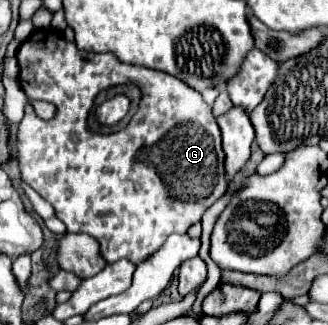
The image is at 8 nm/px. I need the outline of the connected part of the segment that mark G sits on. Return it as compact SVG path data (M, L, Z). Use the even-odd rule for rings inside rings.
M37 29L27 41L23 41L23 45L17 51L17 61L19 61L19 85L21 89L27 93L29 101L31 99L43 99L49 101L53 105L57 105L57 113L51 121L43 121L35 115L33 107L27 105L25 107L25 117L19 125L19 133L17 133L17 159L19 159L19 169L23 175L23 181L33 187L45 201L49 201L57 213L57 217L67 225L69 233L87 233L91 237L95 237L101 245L101 255L107 263L115 263L117 259L129 259L131 263L141 263L141 259L145 259L145 255L151 255L153 251L157 251L157 247L161 247L161 243L165 243L165 239L171 233L187 233L187 229L201 221L201 215L227 191L227 183L225 183L225 153L221 149L221 133L217 127L217 121L211 113L211 107L203 101L199 91L193 91L191 87L185 87L179 79L173 79L173 75L169 77L163 71L155 71L155 69L145 69L141 65L125 65L117 59L113 59L113 55L105 55L105 53L91 53L91 51L79 51L75 47L73 41L67 41L63 37L61 31L53 31L53 29ZM123 83L135 83L141 89L141 101L139 101L139 111L133 115L133 119L129 121L129 125L121 131L109 133L109 135L97 135L91 133L87 129L87 115L94 106L95 97L99 92L106 90L112 86L123 85Z

